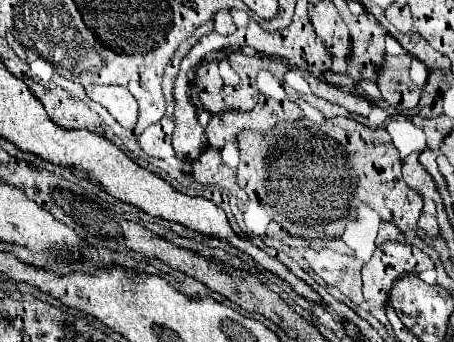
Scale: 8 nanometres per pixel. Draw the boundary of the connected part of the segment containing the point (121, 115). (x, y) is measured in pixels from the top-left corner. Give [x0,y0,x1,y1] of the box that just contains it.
[86,84,138,128]

